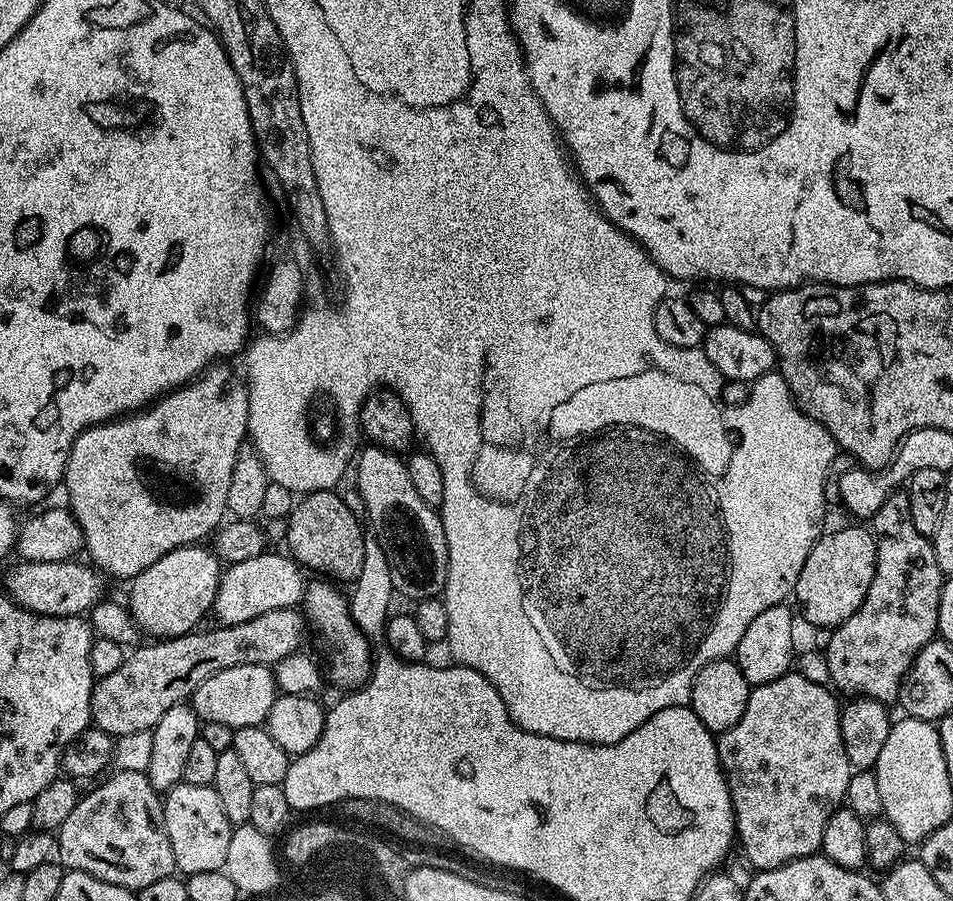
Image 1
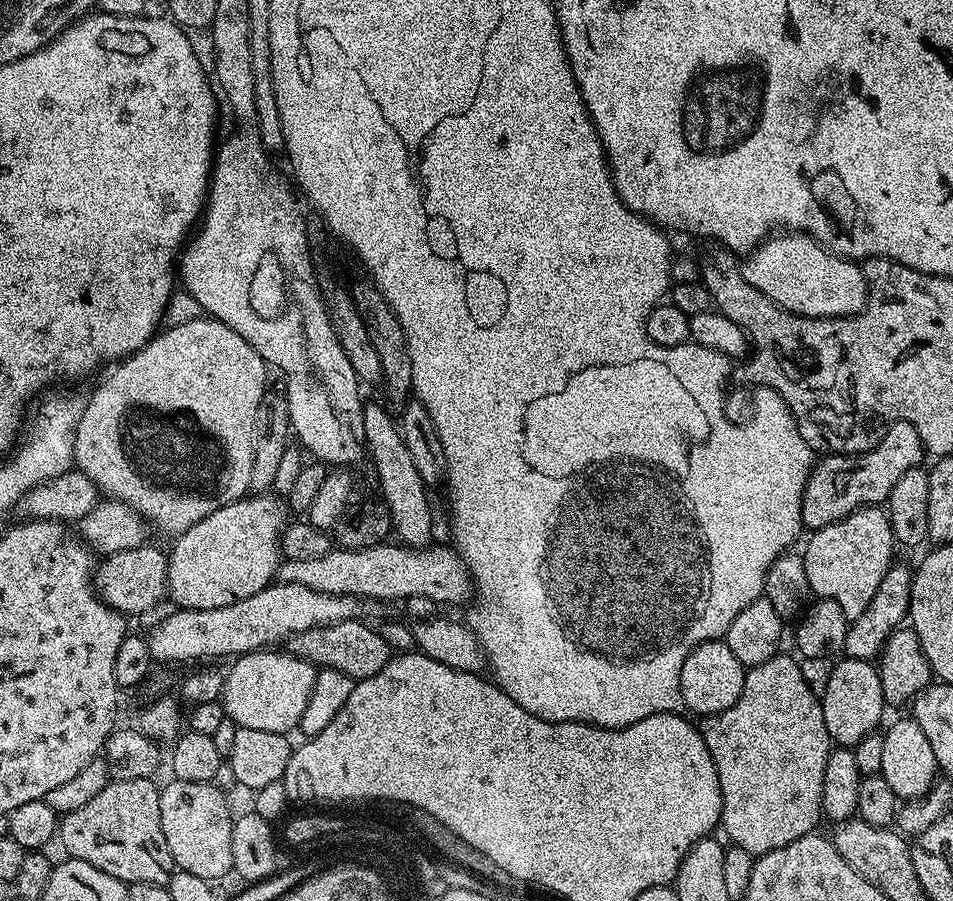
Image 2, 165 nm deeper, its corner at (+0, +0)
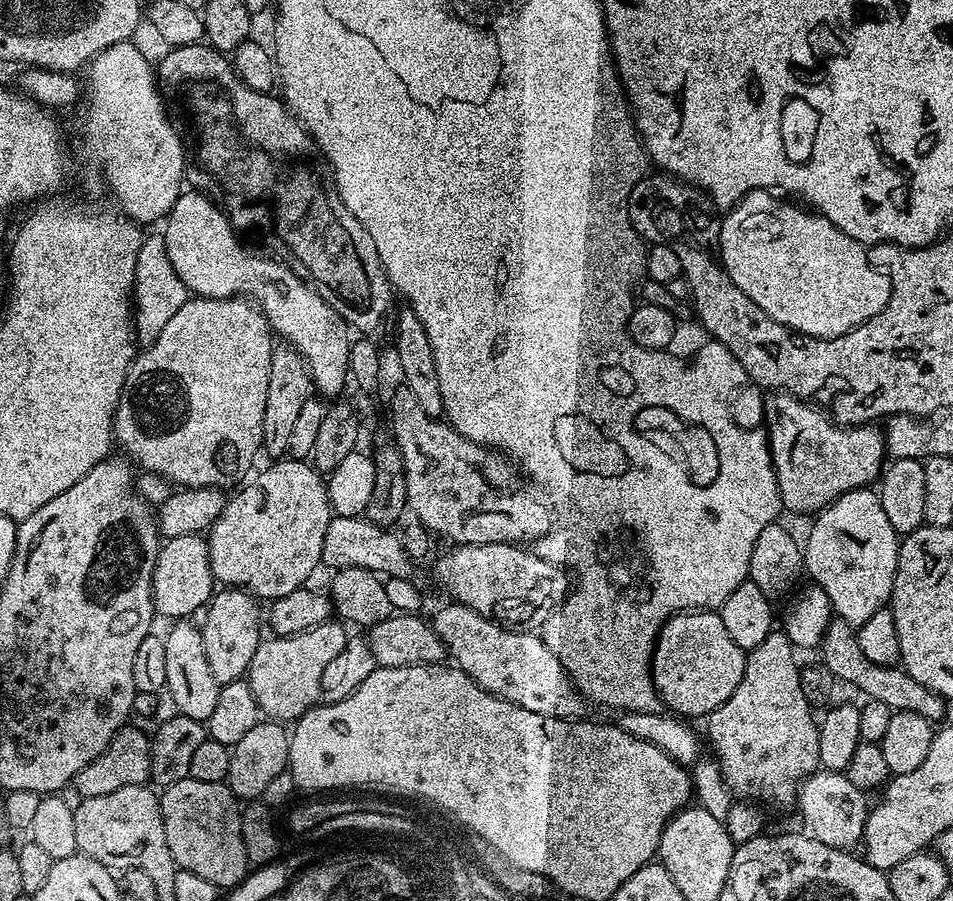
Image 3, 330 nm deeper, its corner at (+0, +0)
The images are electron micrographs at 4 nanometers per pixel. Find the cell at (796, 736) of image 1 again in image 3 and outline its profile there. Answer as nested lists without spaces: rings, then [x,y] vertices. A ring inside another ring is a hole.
[[[773,630],[769,636],[762,638],[762,642],[758,642],[756,648],[747,653],[738,690],[734,690],[734,694],[730,694],[730,698],[726,698],[726,702],[722,702],[718,710],[706,717],[708,740],[716,751],[714,759],[720,765],[724,784],[733,797],[757,796],[768,804],[792,806],[797,803],[801,783],[820,768],[818,720],[812,705],[806,702],[806,694],[802,694],[801,665],[796,664],[795,655],[797,653],[787,634],[782,630]]]

